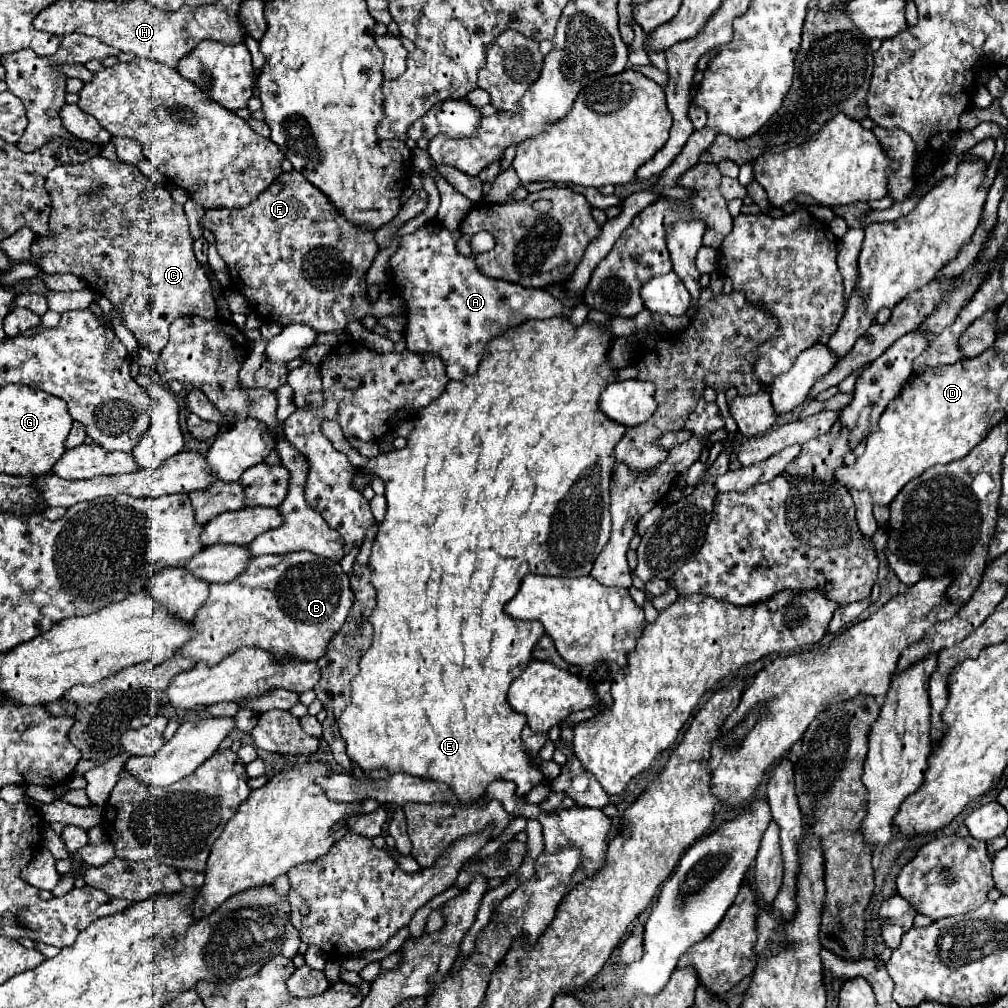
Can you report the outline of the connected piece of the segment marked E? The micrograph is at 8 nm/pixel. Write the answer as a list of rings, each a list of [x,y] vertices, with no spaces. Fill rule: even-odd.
[[[550,318],[550,320],[540,320],[540,322],[526,322],[502,338],[494,338],[488,346],[486,358],[482,358],[480,368],[476,374],[464,380],[450,380],[448,390],[444,390],[442,398],[438,402],[426,406],[422,414],[416,416],[414,420],[414,432],[408,436],[408,444],[402,450],[392,450],[388,454],[380,454],[376,458],[362,458],[358,450],[346,448],[344,452],[350,454],[350,460],[364,468],[364,472],[376,472],[386,482],[386,500],[388,500],[388,510],[378,526],[378,534],[374,538],[374,546],[370,552],[370,584],[376,590],[376,608],[372,610],[370,624],[374,628],[372,634],[372,644],[360,658],[360,670],[352,678],[352,702],[350,706],[342,712],[338,718],[338,728],[340,734],[348,746],[348,758],[356,762],[366,776],[370,776],[376,770],[386,770],[388,774],[404,772],[412,774],[418,778],[426,780],[436,780],[442,784],[448,784],[448,788],[454,792],[458,804],[450,802],[430,802],[430,804],[420,804],[420,802],[406,802],[402,806],[406,822],[408,822],[408,836],[412,840],[412,858],[422,866],[430,868],[434,862],[442,856],[444,850],[448,850],[458,838],[466,834],[478,834],[484,832],[488,826],[492,828],[490,838],[498,840],[502,832],[510,824],[510,814],[502,808],[498,800],[484,800],[486,788],[494,780],[510,780],[516,784],[516,796],[524,796],[528,790],[532,790],[536,784],[544,780],[544,774],[540,768],[532,762],[530,754],[526,754],[526,746],[520,738],[522,728],[526,724],[526,718],[522,714],[516,714],[508,702],[506,694],[512,684],[512,680],[528,666],[532,660],[532,650],[538,644],[538,640],[544,634],[544,628],[540,622],[516,622],[504,612],[506,602],[510,602],[518,588],[520,582],[526,574],[546,574],[546,576],[586,576],[592,570],[592,564],[596,556],[602,552],[604,544],[610,538],[610,474],[612,474],[612,464],[616,462],[614,458],[614,446],[626,432],[622,424],[610,422],[600,410],[598,410],[598,398],[600,392],[614,382],[616,370],[608,364],[606,352],[610,348],[612,336],[610,332],[600,330],[592,322],[584,322],[582,326],[570,324],[570,320],[564,318]],[[560,504],[560,536],[558,536],[558,518],[556,510]]]

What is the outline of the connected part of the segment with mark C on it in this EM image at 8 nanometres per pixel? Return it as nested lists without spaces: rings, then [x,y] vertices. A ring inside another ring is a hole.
[[[94,156],[82,164],[56,166],[46,178],[46,190],[52,198],[52,212],[48,220],[48,232],[36,236],[32,242],[32,256],[44,272],[70,272],[84,278],[90,288],[108,296],[114,306],[124,314],[124,324],[134,332],[140,346],[160,354],[168,342],[168,326],[178,316],[200,316],[214,320],[216,302],[206,270],[200,266],[192,252],[194,238],[188,228],[188,218],[182,204],[176,204],[170,192],[162,184],[154,184],[148,178],[140,180],[140,170],[120,160],[108,160]],[[90,186],[102,186],[102,194],[90,194]]]

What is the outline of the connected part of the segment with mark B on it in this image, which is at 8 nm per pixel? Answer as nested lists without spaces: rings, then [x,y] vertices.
[[[312,552],[256,556],[232,582],[210,584],[210,596],[192,622],[194,636],[180,650],[176,650],[176,656],[216,666],[222,658],[226,658],[226,654],[232,654],[242,646],[256,646],[270,652],[276,658],[276,664],[284,664],[284,658],[292,658],[296,662],[318,660],[326,654],[326,646],[342,628],[352,600],[354,596],[348,576],[342,572],[340,564],[330,558],[316,556]]]

